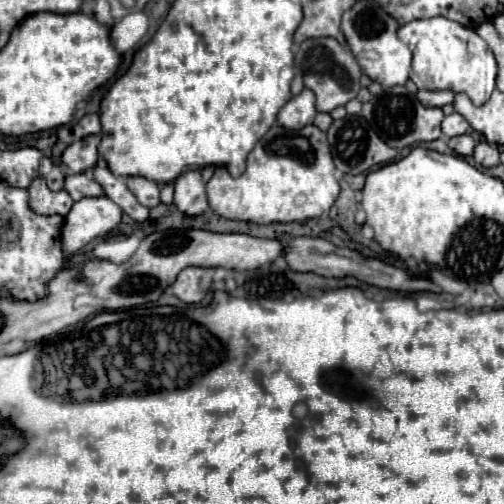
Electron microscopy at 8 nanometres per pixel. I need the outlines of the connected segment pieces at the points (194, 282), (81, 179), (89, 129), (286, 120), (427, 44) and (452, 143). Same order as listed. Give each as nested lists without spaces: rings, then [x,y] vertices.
[[[186,267],[182,269],[182,273],[178,273],[172,285],[172,291],[184,303],[200,303],[212,283],[212,275],[214,275],[214,269]]]
[[[84,173],[68,175],[64,189],[68,191],[68,195],[74,201],[80,201],[84,197],[100,197],[102,195],[102,187],[94,179],[88,179]]]
[[[90,113],[90,115],[84,115],[78,125],[74,127],[74,137],[76,139],[82,139],[82,137],[88,137],[88,135],[100,135],[100,119],[96,113]]]
[[[304,89],[300,95],[292,97],[278,113],[278,123],[286,129],[302,129],[312,123],[316,115],[314,107],[314,93],[310,89]]]
[[[446,17],[416,19],[400,27],[398,37],[412,43],[412,71],[420,89],[450,89],[466,93],[474,105],[484,105],[496,87],[496,59],[486,41],[474,31]]]
[[[458,135],[458,137],[450,137],[448,139],[448,147],[452,151],[456,151],[458,155],[466,157],[466,155],[472,155],[474,153],[474,139],[470,135]]]

